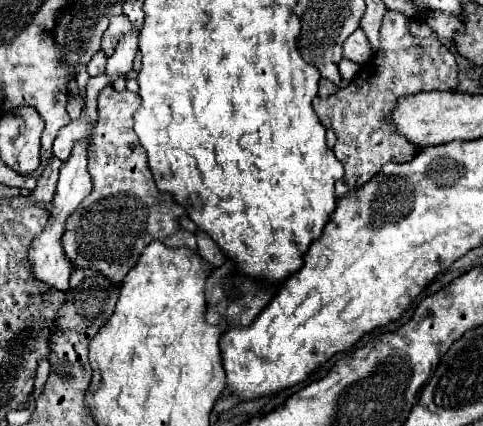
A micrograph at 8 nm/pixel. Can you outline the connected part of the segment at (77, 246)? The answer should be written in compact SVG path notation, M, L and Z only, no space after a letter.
M105 86L99 92L99 120L93 128L89 144L89 174L93 180L93 190L81 202L77 212L69 216L61 238L73 268L101 272L113 284L123 282L127 272L137 264L143 248L155 240L169 248L197 248L195 234L181 230L179 226L179 218L185 216L187 210L179 204L173 204L169 194L163 194L159 188L155 188L153 174L147 166L147 152L139 144L135 130L131 130L133 114L139 104L139 96L129 90L117 92L113 86Z

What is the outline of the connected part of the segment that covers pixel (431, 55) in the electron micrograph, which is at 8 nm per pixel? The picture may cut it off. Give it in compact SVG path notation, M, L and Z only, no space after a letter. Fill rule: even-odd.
M389 10L383 18L379 32L379 52L361 66L357 76L347 88L329 98L315 98L313 110L325 128L337 134L333 148L335 158L343 164L345 176L337 180L335 192L343 196L369 182L375 172L387 162L409 162L417 154L415 146L399 136L385 120L391 116L393 106L401 96L429 92L429 90L455 90L457 64L449 48L437 36L415 38L409 34L409 18L401 12Z

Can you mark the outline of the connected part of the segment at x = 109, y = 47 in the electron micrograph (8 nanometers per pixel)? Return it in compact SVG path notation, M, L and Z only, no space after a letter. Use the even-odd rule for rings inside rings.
M113 16L109 28L107 28L105 36L103 36L103 46L101 46L101 50L105 52L105 56L111 56L111 54L113 54L113 48L117 48L119 38L121 38L123 34L131 32L131 30L133 30L133 26L131 26L131 22L127 20L127 16Z

